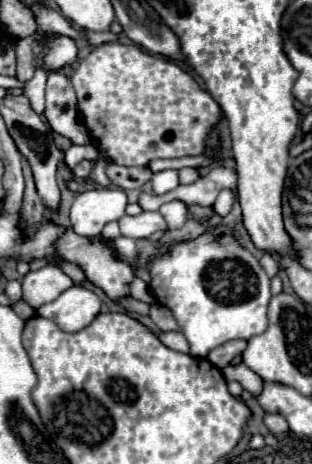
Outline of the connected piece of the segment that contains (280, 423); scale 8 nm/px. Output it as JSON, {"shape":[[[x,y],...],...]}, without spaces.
{"shape":[[[265,414],[263,422],[265,422],[265,426],[267,426],[273,434],[277,434],[277,436],[281,436],[281,434],[287,434],[287,432],[289,432],[289,426],[287,426],[285,418],[283,418],[283,416],[279,416],[279,414]]]}

